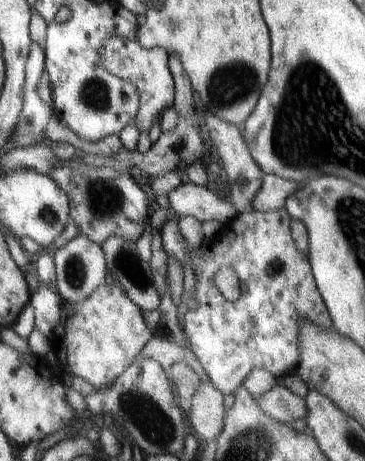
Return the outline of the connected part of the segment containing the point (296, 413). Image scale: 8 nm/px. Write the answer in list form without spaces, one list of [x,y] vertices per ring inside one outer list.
[[[276,383],[267,394],[255,400],[265,416],[278,422],[291,425],[295,420],[305,419],[305,404],[303,399]]]

